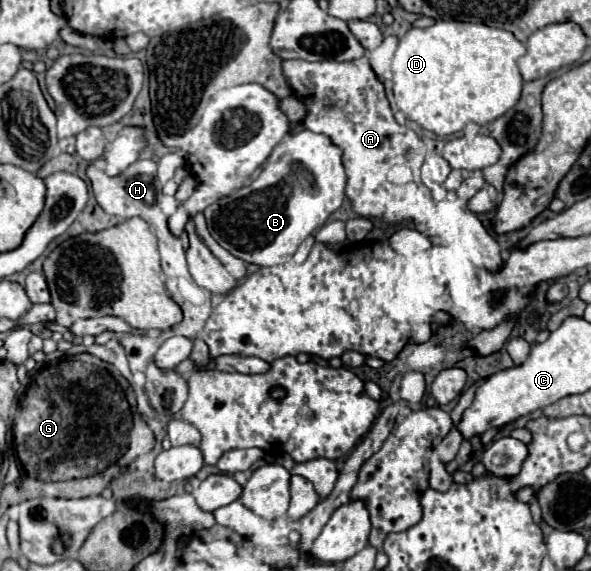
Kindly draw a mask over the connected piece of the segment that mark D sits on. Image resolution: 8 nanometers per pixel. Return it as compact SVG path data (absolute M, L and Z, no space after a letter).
M442 20L430 28L410 28L392 62L396 106L408 120L438 136L460 132L470 122L494 122L520 98L522 76L516 62L524 54L524 44L512 32L486 24Z

